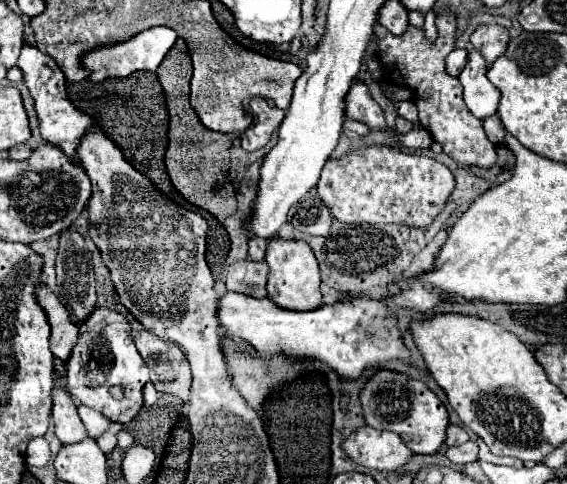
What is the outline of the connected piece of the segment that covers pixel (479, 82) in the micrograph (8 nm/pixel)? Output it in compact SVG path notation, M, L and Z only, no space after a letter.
M474 47L468 49L468 63L458 75L458 79L462 81L462 87L464 87L466 107L478 119L494 115L498 109L498 101L500 101L500 93L488 81L486 71L488 71L488 65L482 53Z

